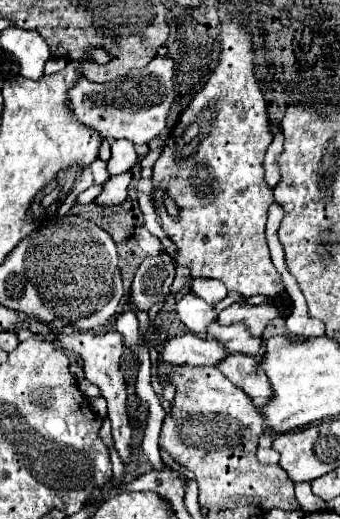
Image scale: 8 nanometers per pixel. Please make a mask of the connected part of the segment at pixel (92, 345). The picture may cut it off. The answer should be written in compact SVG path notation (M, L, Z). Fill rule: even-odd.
M77 332L77 334L61 334L59 336L63 346L69 348L71 352L79 354L83 358L83 370L85 378L93 384L99 386L103 398L107 400L109 406L109 420L111 420L111 432L115 440L115 448L121 456L123 462L129 460L131 456L131 426L129 426L129 416L127 416L127 386L123 372L119 370L119 358L123 354L123 336L117 332L107 332L107 334L91 334L91 332Z

